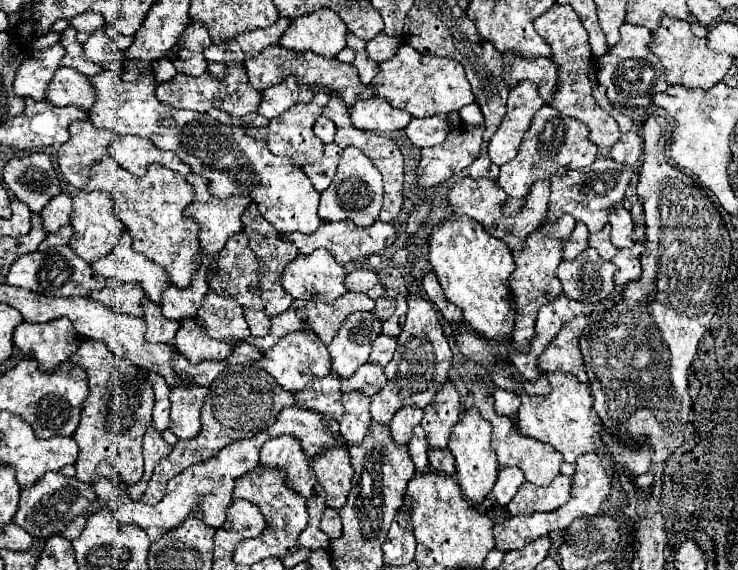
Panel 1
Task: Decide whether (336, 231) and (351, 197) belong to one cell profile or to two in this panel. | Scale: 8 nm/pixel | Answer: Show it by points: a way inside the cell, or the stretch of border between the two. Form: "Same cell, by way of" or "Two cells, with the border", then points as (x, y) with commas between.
Two cells, with the border (323, 221), (337, 222), (349, 219), (357, 227), (365, 228), (372, 226), (379, 219)

